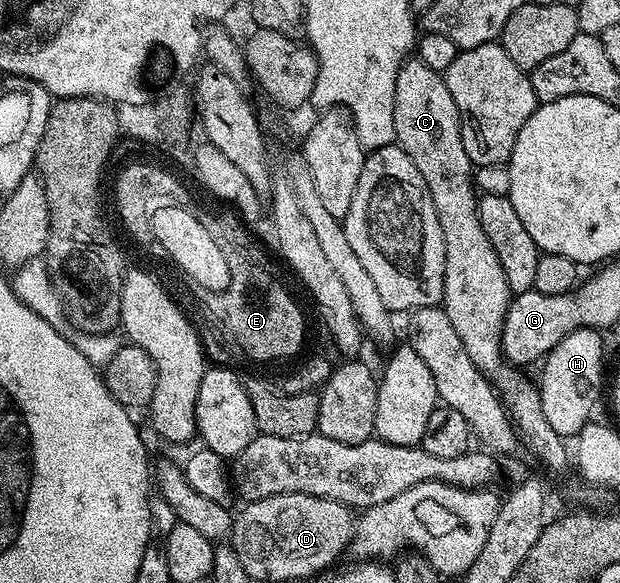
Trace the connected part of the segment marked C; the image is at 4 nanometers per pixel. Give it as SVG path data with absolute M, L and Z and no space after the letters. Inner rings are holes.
M419 58L405 60L404 65L398 70L398 78L394 82L394 130L395 143L410 158L410 162L418 166L418 174L422 174L426 182L426 190L430 190L430 198L434 202L438 222L442 226L444 239L442 307L450 318L450 326L458 330L458 338L462 338L462 346L466 346L466 354L470 354L470 362L474 362L474 366L478 366L480 372L497 381L508 380L512 376L513 369L506 363L504 352L500 349L502 326L510 303L506 274L502 270L502 262L498 262L498 254L494 254L494 246L490 246L490 238L486 238L486 230L482 230L478 189L474 183L474 165L466 154L466 146L462 146L458 106L454 106L454 98L450 98L450 90L443 75L430 70L430 66L426 66Z

